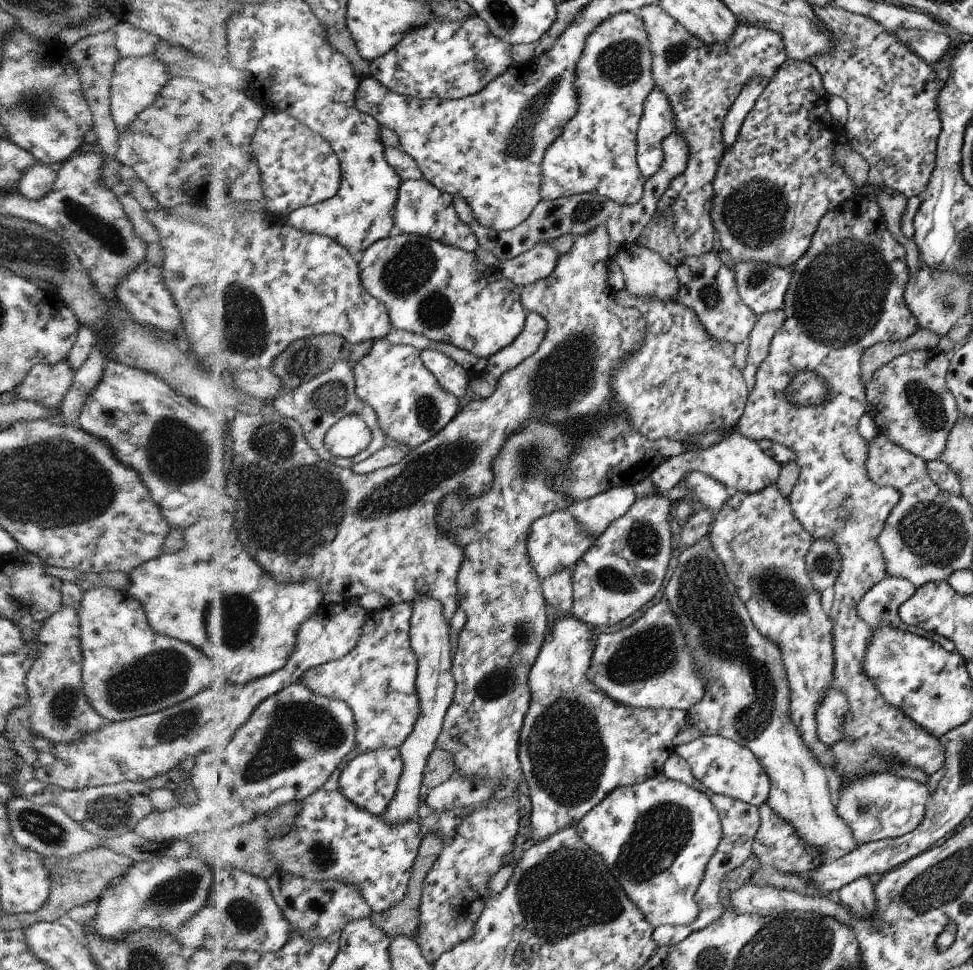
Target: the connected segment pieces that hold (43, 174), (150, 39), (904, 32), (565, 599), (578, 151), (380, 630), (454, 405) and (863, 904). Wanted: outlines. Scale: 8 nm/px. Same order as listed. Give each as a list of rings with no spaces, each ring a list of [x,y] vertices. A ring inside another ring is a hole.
[[[35,163],[20,178],[17,190],[29,200],[42,199],[53,188],[57,173],[42,163]]]
[[[120,21],[114,28],[119,59],[144,57],[155,53],[159,38],[150,35],[132,24]]]
[[[900,29],[892,31],[900,42],[912,49],[928,64],[942,59],[950,48],[951,39],[946,33],[920,31],[917,29]]]
[[[565,569],[544,579],[544,599],[549,606],[562,612],[571,612],[574,603],[571,582],[573,574],[573,569]]]
[[[629,12],[612,15],[611,18],[605,19],[600,25],[600,32],[596,32],[596,36],[592,36],[592,40],[588,40],[588,52],[584,52],[584,60],[579,60],[576,68],[576,88],[578,88],[579,104],[578,112],[570,123],[563,128],[562,134],[548,148],[544,154],[542,162],[542,184],[540,186],[540,194],[544,201],[560,199],[580,193],[598,193],[599,196],[607,197],[609,200],[615,201],[617,204],[634,205],[643,198],[643,192],[646,188],[646,178],[638,171],[636,163],[636,132],[639,126],[643,112],[644,100],[648,94],[655,89],[655,80],[652,76],[652,52],[650,50],[650,40],[648,40],[648,32],[642,17],[637,18]]]
[[[394,603],[385,610],[370,613],[358,647],[345,658],[309,671],[302,681],[319,696],[346,701],[355,710],[358,729],[357,744],[362,750],[401,749],[408,738],[414,734],[423,716],[423,705],[419,692],[420,662],[417,653],[412,648],[411,621],[414,612],[412,603]]]
[[[381,339],[375,342],[374,349],[354,365],[357,377],[357,394],[365,403],[376,410],[380,428],[388,434],[391,442],[407,449],[423,446],[444,431],[460,413],[460,398],[444,389],[438,377],[424,363],[423,352],[415,346],[396,345]]]
[[[859,877],[836,892],[837,900],[856,917],[875,915],[874,885],[868,877]]]

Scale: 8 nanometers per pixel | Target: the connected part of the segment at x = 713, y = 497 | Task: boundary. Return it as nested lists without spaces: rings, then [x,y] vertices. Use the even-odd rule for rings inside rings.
[[[690,472],[684,480],[688,488],[714,515],[723,511],[724,506],[732,496],[732,492],[726,485],[713,480],[702,472]]]

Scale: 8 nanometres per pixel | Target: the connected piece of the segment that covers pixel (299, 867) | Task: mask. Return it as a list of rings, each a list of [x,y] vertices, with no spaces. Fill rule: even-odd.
[[[338,770],[320,791],[303,802],[295,824],[285,835],[272,839],[269,850],[279,870],[316,883],[338,880],[340,883],[357,887],[374,912],[384,913],[400,905],[411,888],[415,867],[426,838],[423,824],[420,818],[415,816],[407,823],[392,825],[384,815],[373,814],[351,802],[341,788],[343,772]]]

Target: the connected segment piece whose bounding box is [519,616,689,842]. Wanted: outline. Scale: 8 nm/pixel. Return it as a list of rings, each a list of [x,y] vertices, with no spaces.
[[[574,616],[560,618],[531,669],[532,712],[528,712],[528,724],[524,724],[524,744],[520,744],[519,756],[530,791],[530,829],[534,841],[540,842],[567,827],[576,826],[616,788],[644,783],[660,775],[674,752],[673,741],[689,724],[686,711],[630,709],[626,705],[616,705],[606,693],[596,689],[587,676],[595,651],[590,642],[592,635],[588,626]]]

